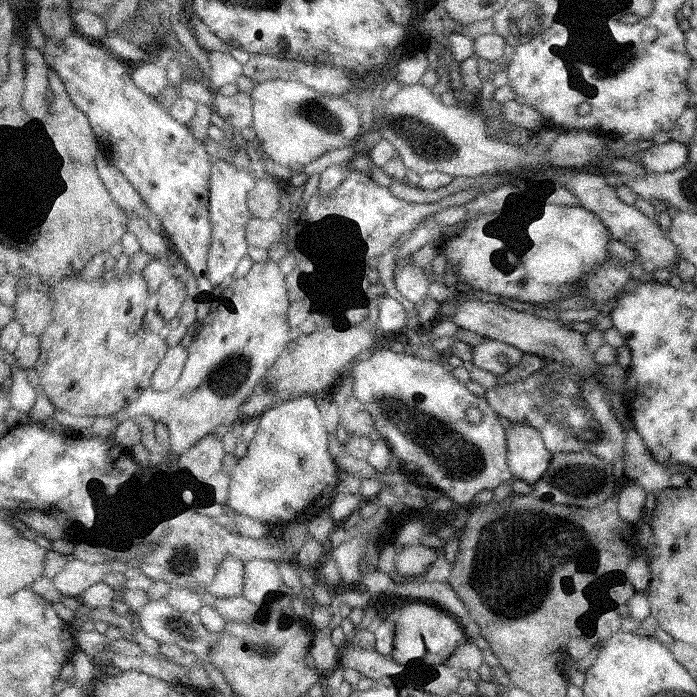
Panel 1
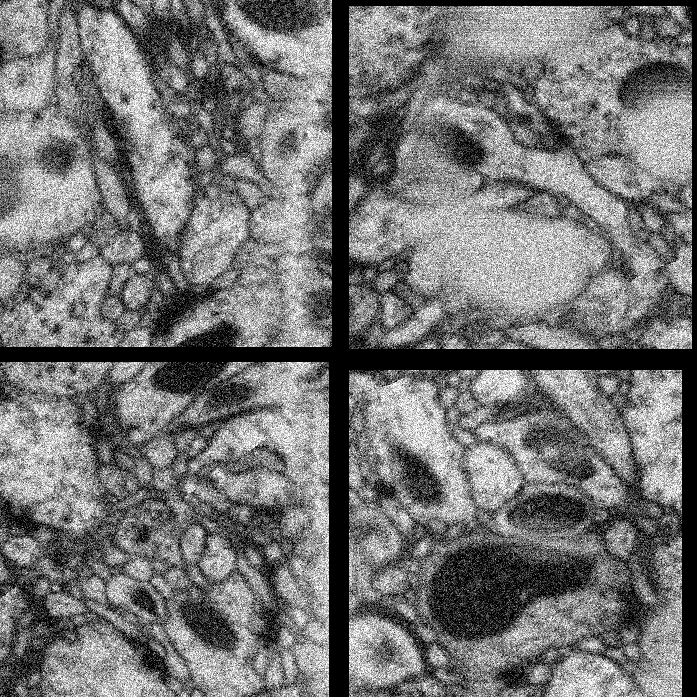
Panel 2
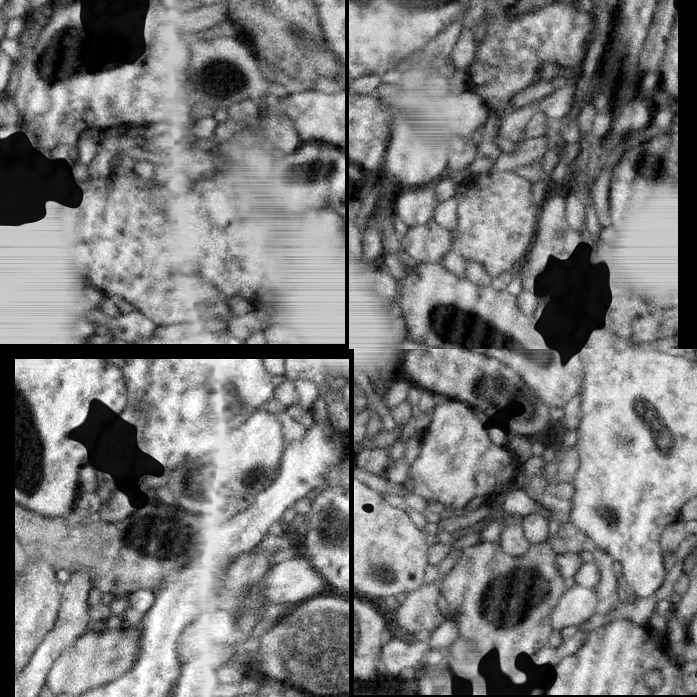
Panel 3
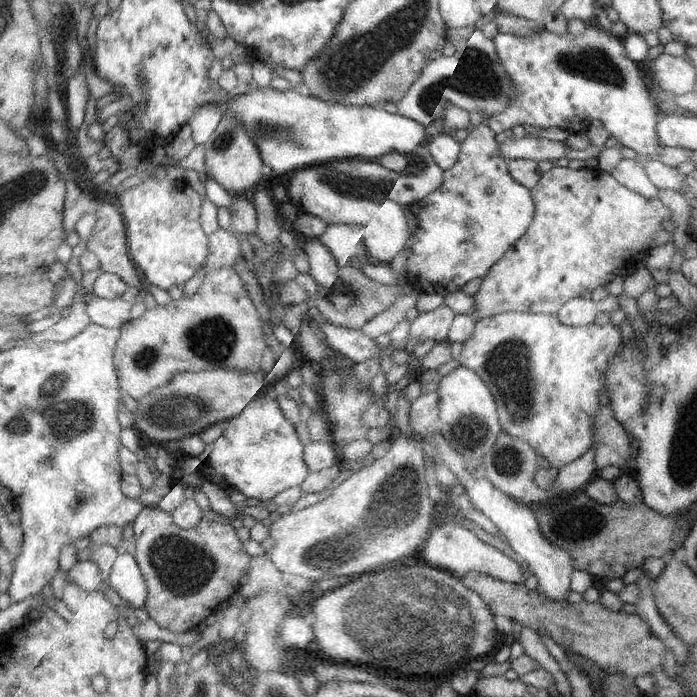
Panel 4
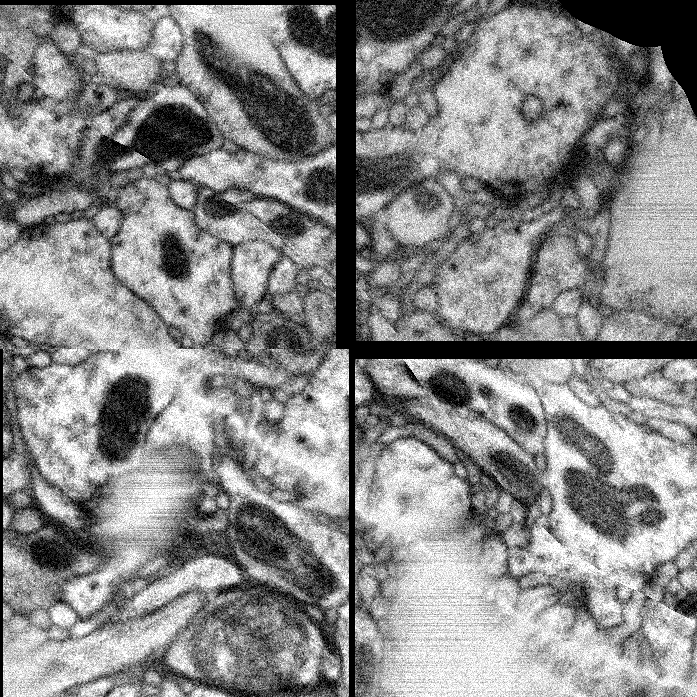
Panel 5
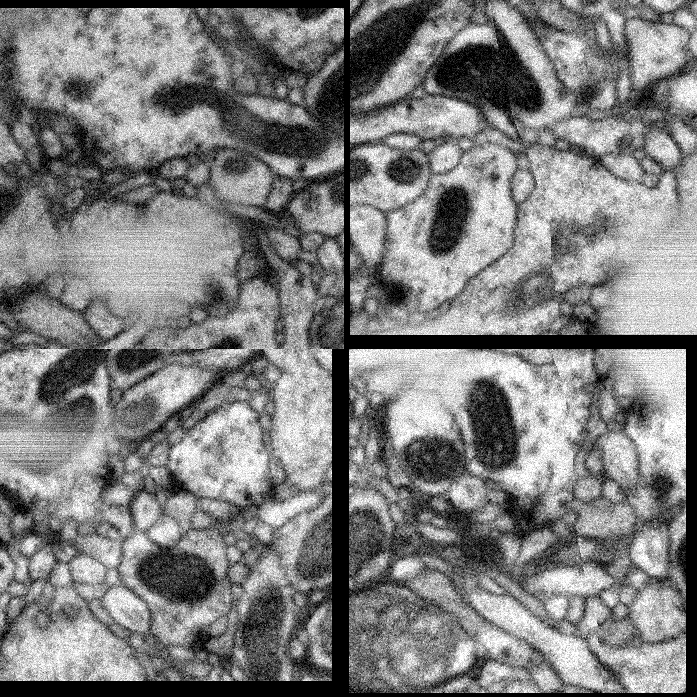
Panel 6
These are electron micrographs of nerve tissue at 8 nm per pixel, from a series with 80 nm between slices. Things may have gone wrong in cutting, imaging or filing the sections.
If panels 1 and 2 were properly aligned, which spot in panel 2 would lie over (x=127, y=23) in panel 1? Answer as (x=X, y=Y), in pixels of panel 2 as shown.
(x=162, y=16)

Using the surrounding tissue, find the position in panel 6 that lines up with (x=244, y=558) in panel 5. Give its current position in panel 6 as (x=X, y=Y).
(x=384, y=557)

